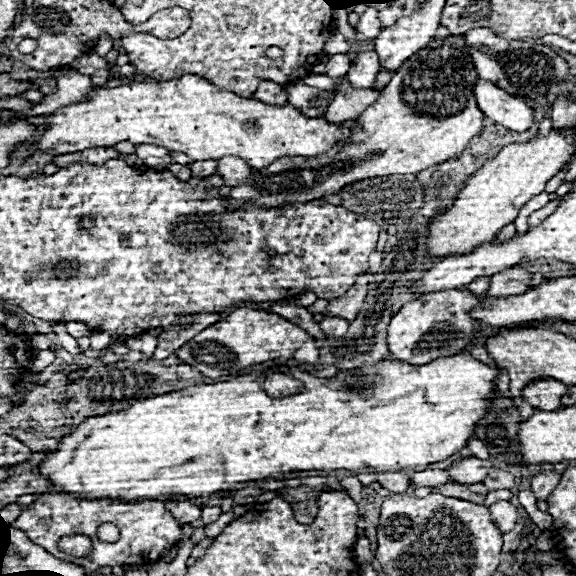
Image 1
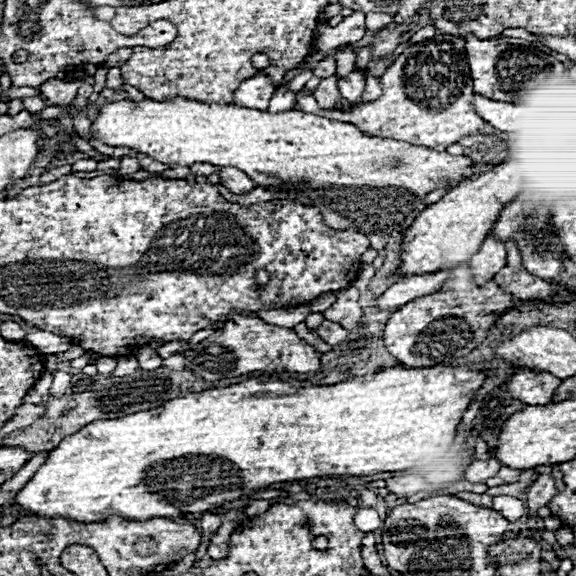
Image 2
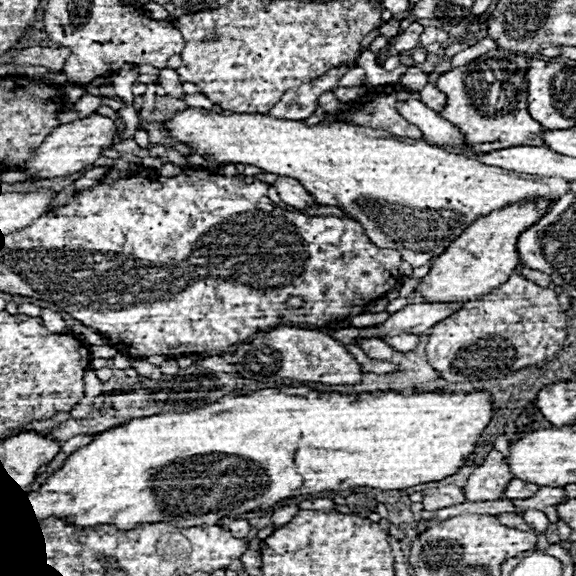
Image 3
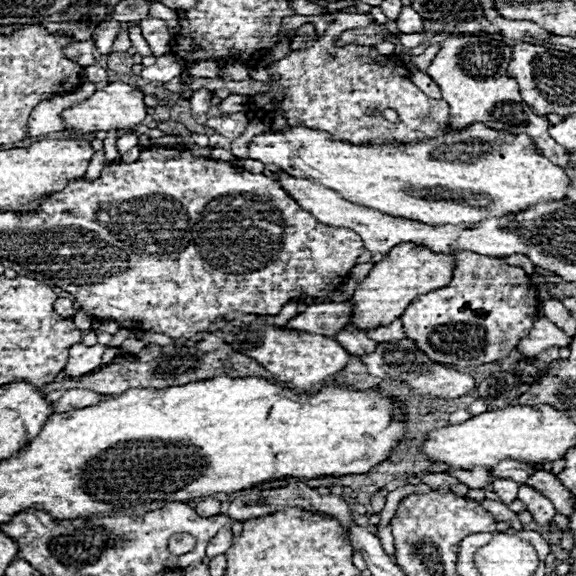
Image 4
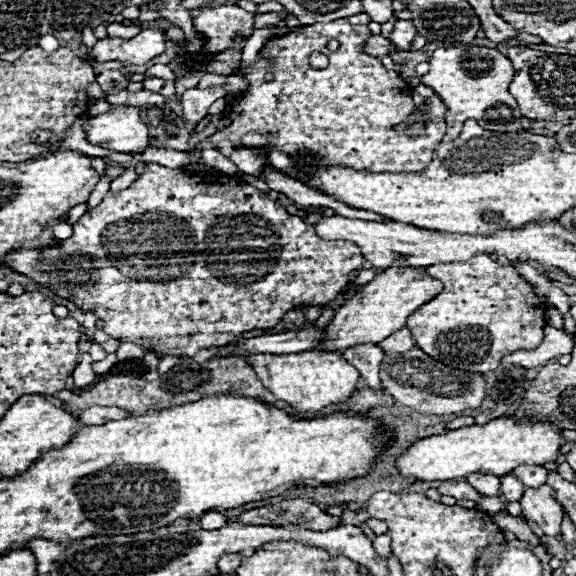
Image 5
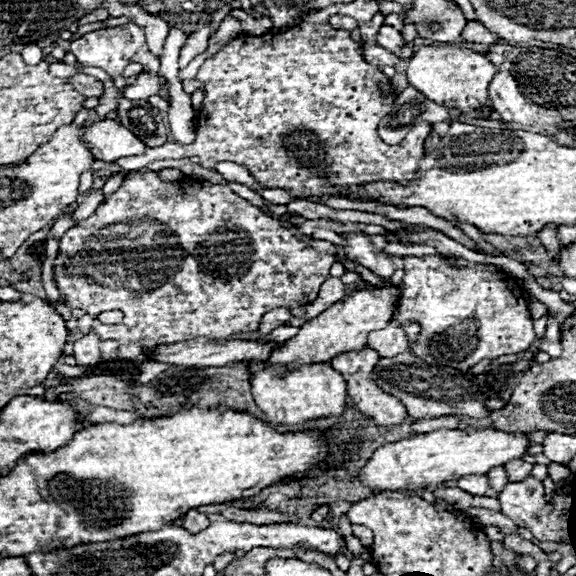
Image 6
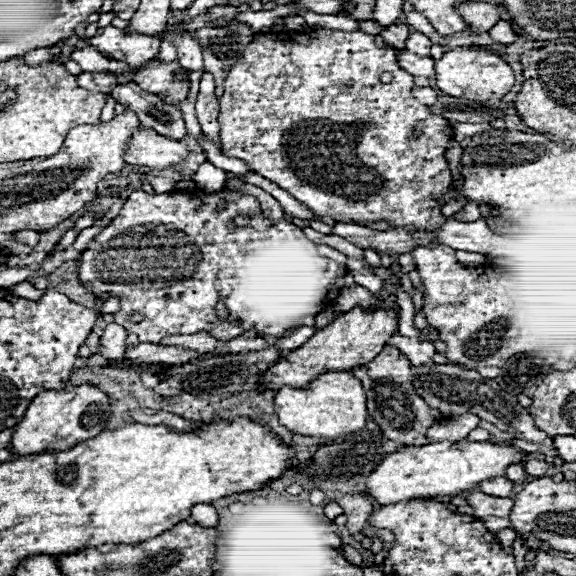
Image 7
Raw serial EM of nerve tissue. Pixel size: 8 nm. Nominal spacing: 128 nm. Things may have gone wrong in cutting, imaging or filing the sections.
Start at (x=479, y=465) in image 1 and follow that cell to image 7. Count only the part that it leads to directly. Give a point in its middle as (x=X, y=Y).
(x=536, y=469)

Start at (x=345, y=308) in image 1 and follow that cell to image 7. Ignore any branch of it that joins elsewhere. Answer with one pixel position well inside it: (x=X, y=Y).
(x=418, y=352)

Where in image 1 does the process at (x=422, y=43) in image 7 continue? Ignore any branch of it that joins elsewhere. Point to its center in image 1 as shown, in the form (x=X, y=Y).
(x=389, y=17)

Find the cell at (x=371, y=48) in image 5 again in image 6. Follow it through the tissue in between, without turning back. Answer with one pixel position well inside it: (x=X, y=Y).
(x=378, y=56)

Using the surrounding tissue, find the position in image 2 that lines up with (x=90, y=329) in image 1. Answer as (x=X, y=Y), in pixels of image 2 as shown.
(x=85, y=341)

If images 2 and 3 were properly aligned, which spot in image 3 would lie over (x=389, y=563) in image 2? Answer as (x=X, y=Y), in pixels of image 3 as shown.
(x=414, y=575)

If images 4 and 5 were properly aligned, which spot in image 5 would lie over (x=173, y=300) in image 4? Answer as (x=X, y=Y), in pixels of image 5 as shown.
(x=173, y=315)

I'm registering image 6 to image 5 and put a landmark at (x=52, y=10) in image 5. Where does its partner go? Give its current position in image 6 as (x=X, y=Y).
(x=30, y=13)

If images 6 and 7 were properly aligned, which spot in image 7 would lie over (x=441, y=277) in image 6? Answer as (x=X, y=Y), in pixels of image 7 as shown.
(x=460, y=278)

